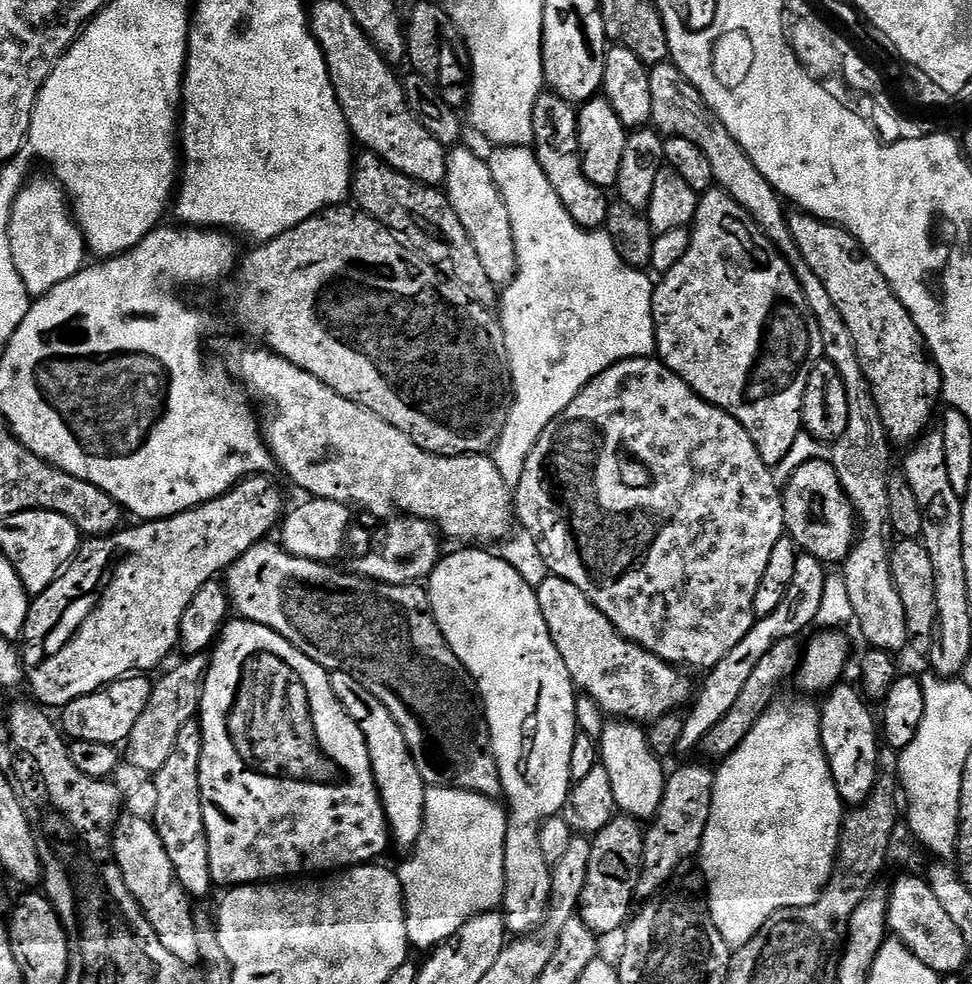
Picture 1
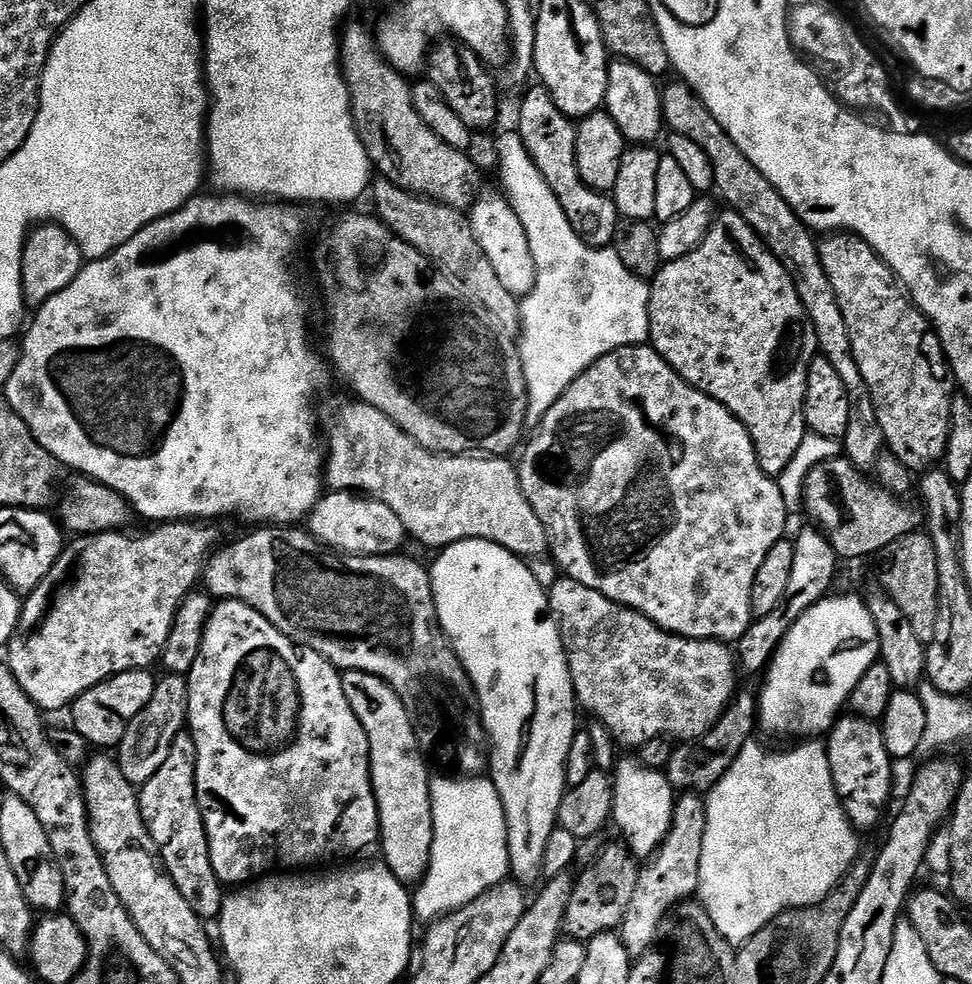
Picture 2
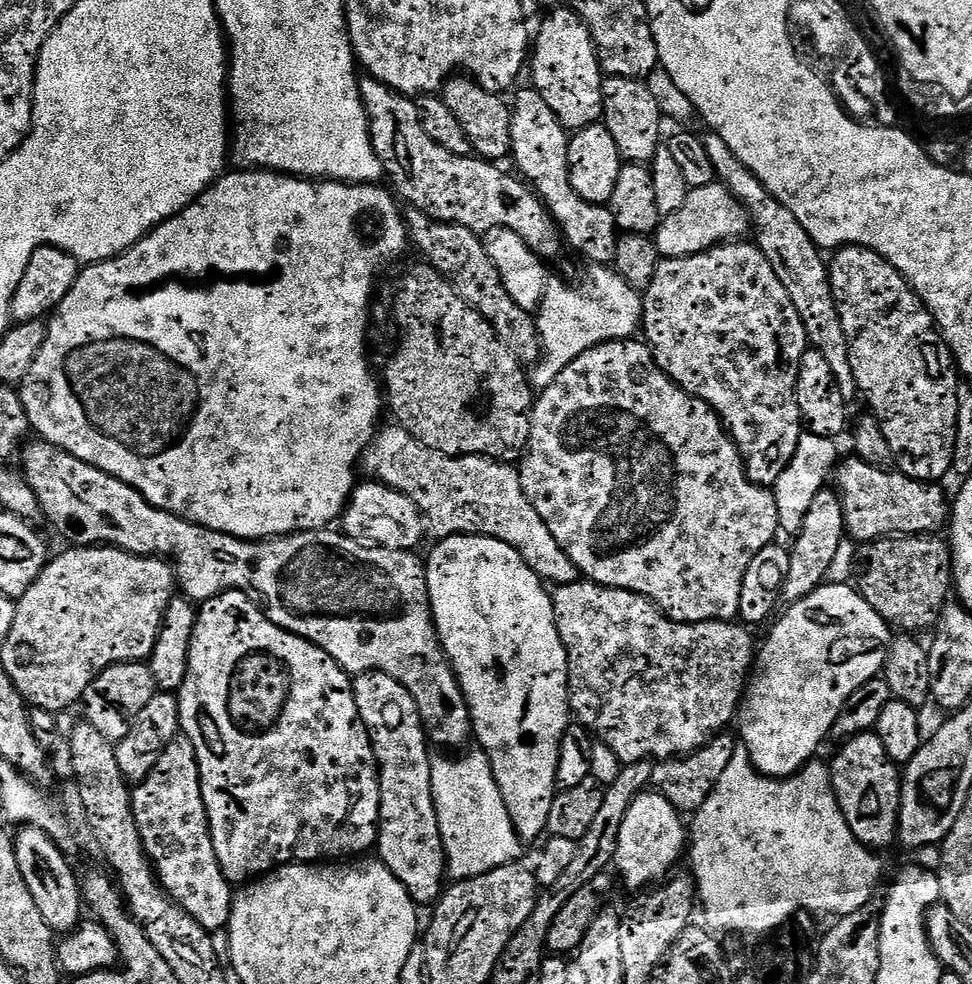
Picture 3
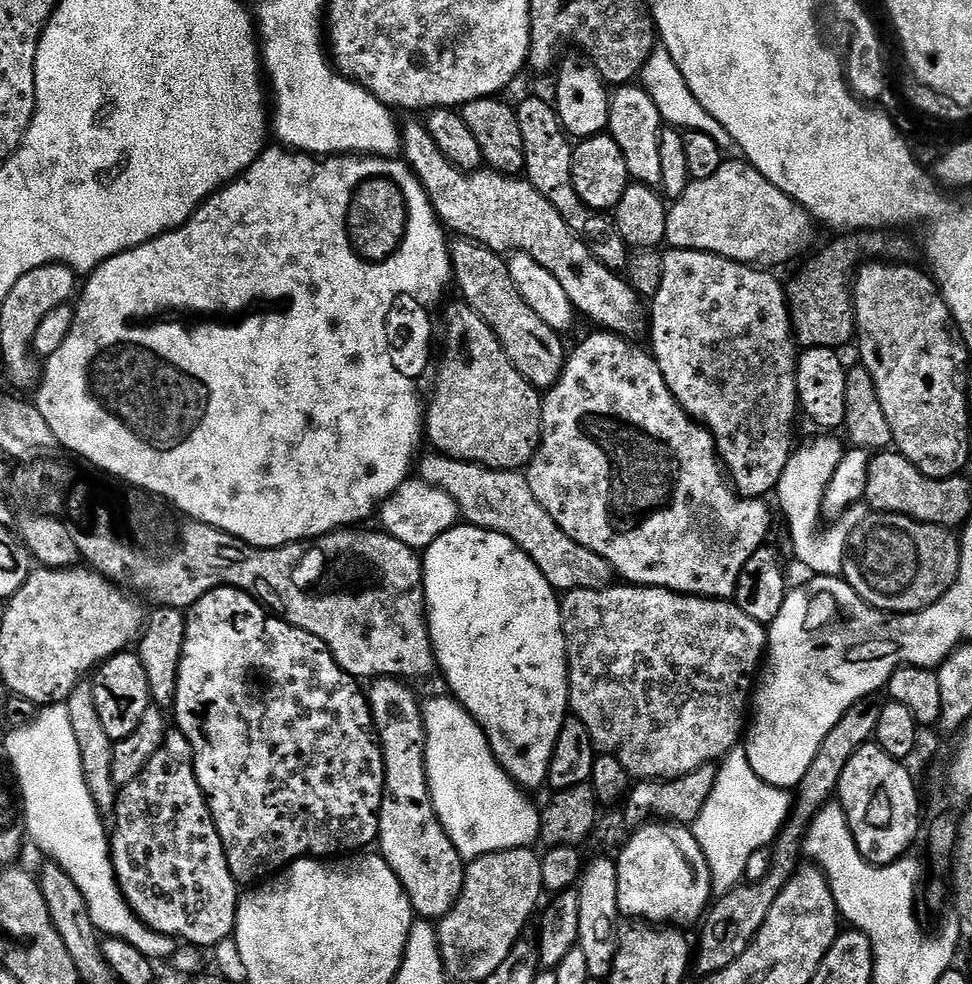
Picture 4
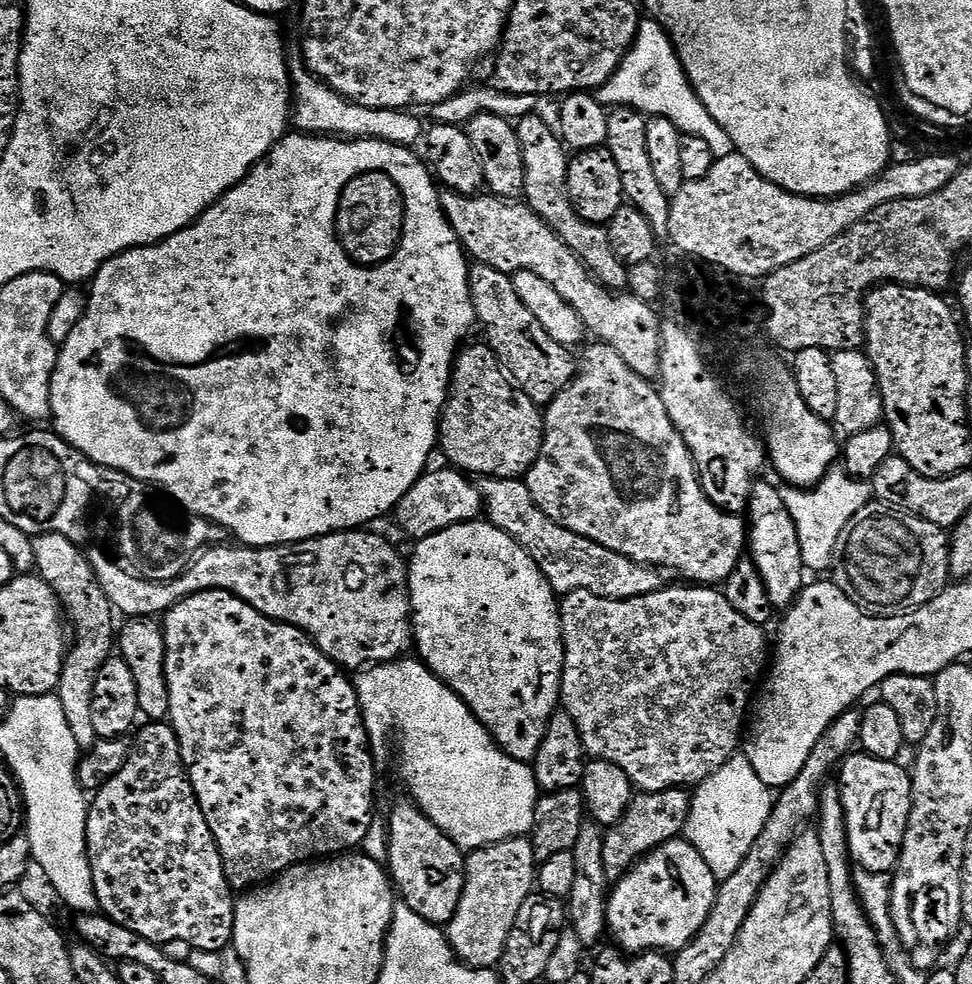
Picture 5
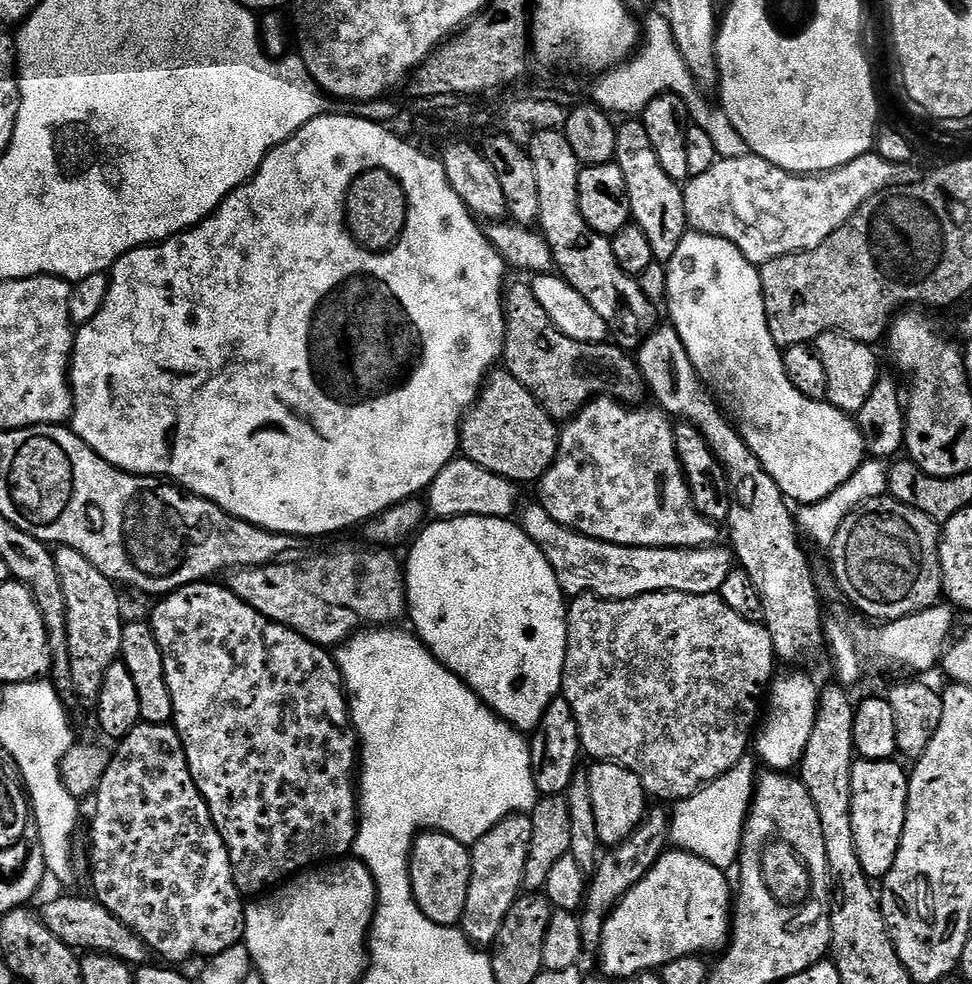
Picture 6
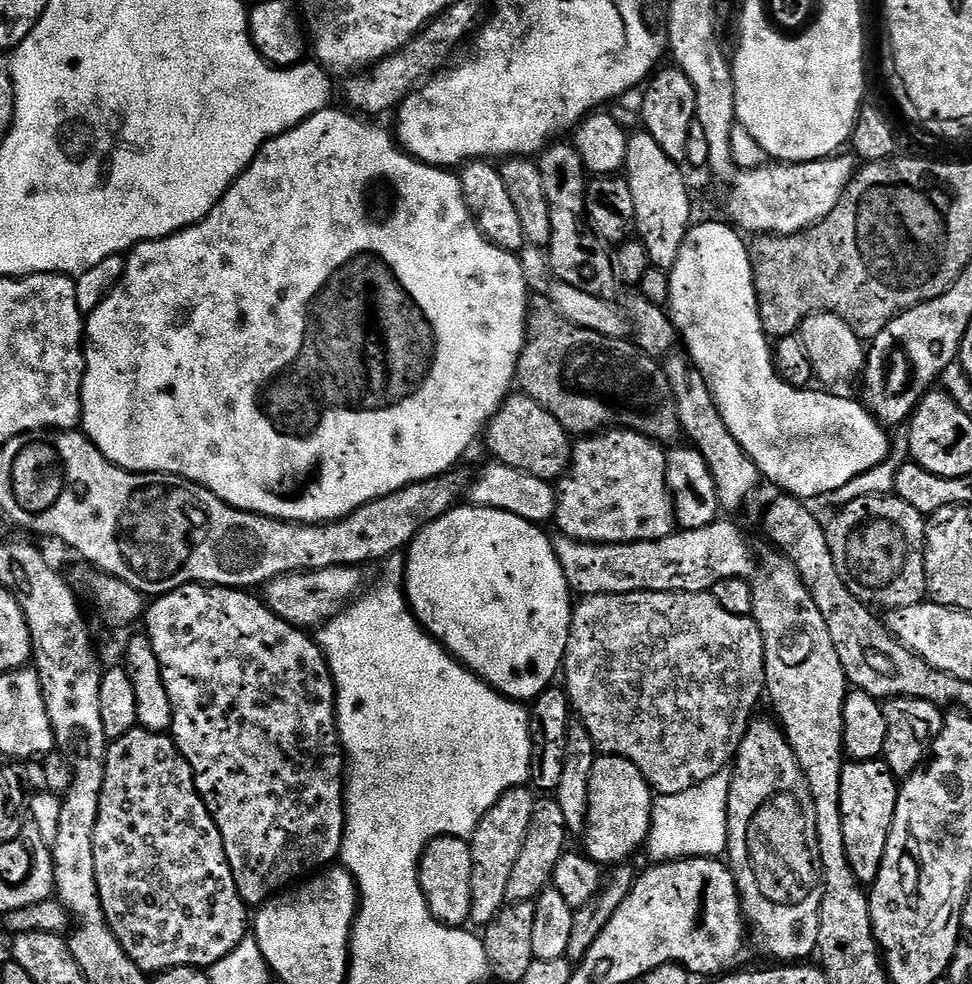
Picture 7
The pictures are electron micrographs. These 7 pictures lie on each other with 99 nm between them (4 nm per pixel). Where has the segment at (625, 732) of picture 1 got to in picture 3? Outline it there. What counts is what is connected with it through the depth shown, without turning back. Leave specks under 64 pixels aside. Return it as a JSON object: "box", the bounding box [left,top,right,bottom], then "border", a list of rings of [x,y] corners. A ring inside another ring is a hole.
{"box":[614,790,686,890],"border":[[[655,790],[641,792],[632,799],[618,830],[614,861],[614,868],[620,871],[620,880],[626,887],[644,890],[659,885],[669,875],[667,872],[679,862],[680,855],[683,852],[685,855],[686,824],[680,819],[681,813]]]}

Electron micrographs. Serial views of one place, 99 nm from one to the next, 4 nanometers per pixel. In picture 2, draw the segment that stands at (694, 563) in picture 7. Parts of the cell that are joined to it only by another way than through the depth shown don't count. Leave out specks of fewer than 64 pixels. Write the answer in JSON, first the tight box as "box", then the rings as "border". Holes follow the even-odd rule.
{"box":[326,402,546,558],"border":[[[351,402],[332,420],[332,425],[328,428],[328,444],[326,440],[326,484],[329,489],[338,492],[347,492],[349,490],[372,497],[373,500],[380,500],[386,506],[390,506],[390,510],[394,510],[394,514],[398,514],[398,518],[402,518],[405,529],[409,533],[416,535],[416,540],[420,544],[425,544],[428,548],[436,548],[435,550],[443,550],[449,544],[456,544],[460,540],[489,540],[498,546],[502,546],[506,550],[513,552],[515,556],[521,558],[533,558],[532,556],[545,555],[546,540],[544,523],[538,518],[538,514],[534,514],[534,510],[530,506],[530,502],[526,502],[526,494],[522,494],[520,489],[520,473],[515,463],[511,464],[508,458],[493,458],[487,454],[465,454],[462,456],[445,456],[439,452],[427,452],[421,444],[416,444],[414,438],[410,438],[401,430],[396,423],[390,418],[386,418],[386,414],[382,414],[382,410],[378,410],[374,406],[363,402]]]}

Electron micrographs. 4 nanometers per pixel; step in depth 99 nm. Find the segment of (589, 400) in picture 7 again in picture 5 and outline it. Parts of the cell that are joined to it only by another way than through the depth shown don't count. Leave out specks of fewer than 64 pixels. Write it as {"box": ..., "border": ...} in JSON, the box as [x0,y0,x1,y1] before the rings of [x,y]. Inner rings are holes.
{"box":[471,263,578,406],"border":[[[477,263],[471,269],[471,290],[472,304],[476,307],[477,321],[488,331],[486,343],[493,352],[500,358],[501,364],[504,365],[504,371],[518,385],[524,393],[536,403],[538,406],[547,406],[551,404],[553,398],[571,384],[573,378],[578,371],[578,364],[572,361],[572,356],[567,347],[558,342],[554,342],[554,338],[550,338],[550,334],[546,334],[546,330],[542,330],[542,322],[538,322],[538,318],[534,318],[534,314],[530,314],[530,310],[526,310],[526,302],[522,302],[522,298],[518,298],[518,290],[516,289],[515,279],[507,272],[495,272],[490,266]]]}

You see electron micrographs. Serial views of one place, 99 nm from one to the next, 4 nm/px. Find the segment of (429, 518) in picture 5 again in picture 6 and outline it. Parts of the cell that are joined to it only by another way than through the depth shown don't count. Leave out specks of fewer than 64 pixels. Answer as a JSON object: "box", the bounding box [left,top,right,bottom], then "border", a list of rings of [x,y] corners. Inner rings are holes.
{"box":[426,460,517,520],"border":[[[451,460],[426,489],[426,508],[433,517],[451,520],[454,516],[502,516],[513,515],[516,508],[517,485],[507,477],[478,466],[472,460]]]}

